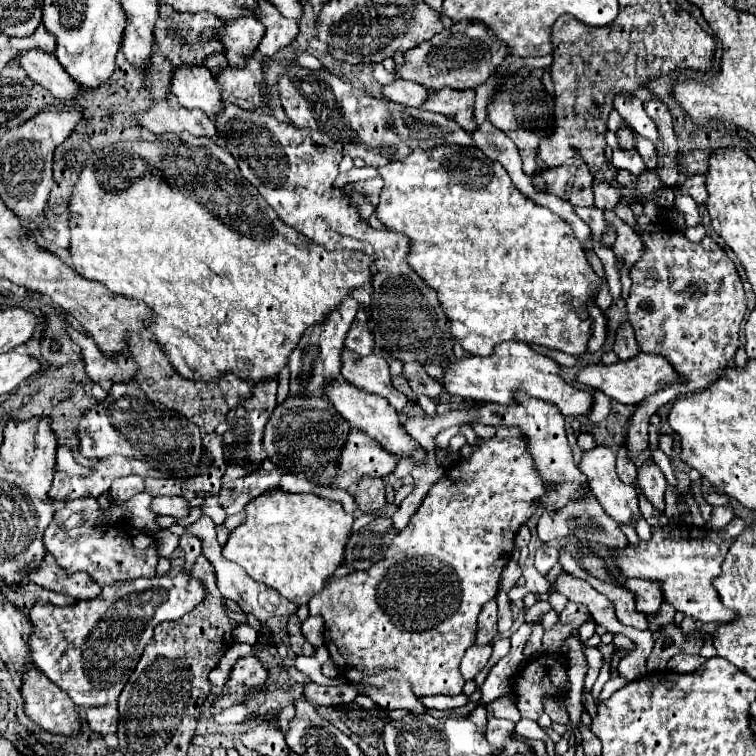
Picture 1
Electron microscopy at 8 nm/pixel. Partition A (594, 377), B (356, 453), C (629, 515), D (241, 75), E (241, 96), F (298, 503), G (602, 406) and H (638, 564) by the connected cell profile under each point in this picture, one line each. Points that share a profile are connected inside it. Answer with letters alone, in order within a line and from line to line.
A
B
C
D E
F
G
H

